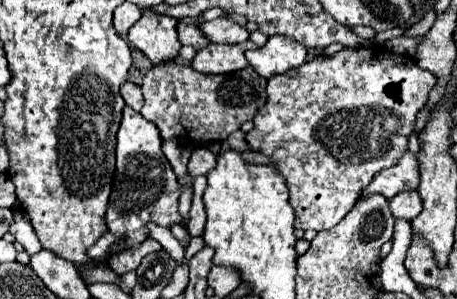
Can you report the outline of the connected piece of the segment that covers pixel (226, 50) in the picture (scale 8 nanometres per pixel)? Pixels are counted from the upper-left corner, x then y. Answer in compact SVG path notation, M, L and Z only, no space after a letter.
M252 42L242 44L208 44L206 48L198 50L192 58L192 70L202 74L226 74L238 68L244 68L248 62L244 52L250 48L258 48Z

